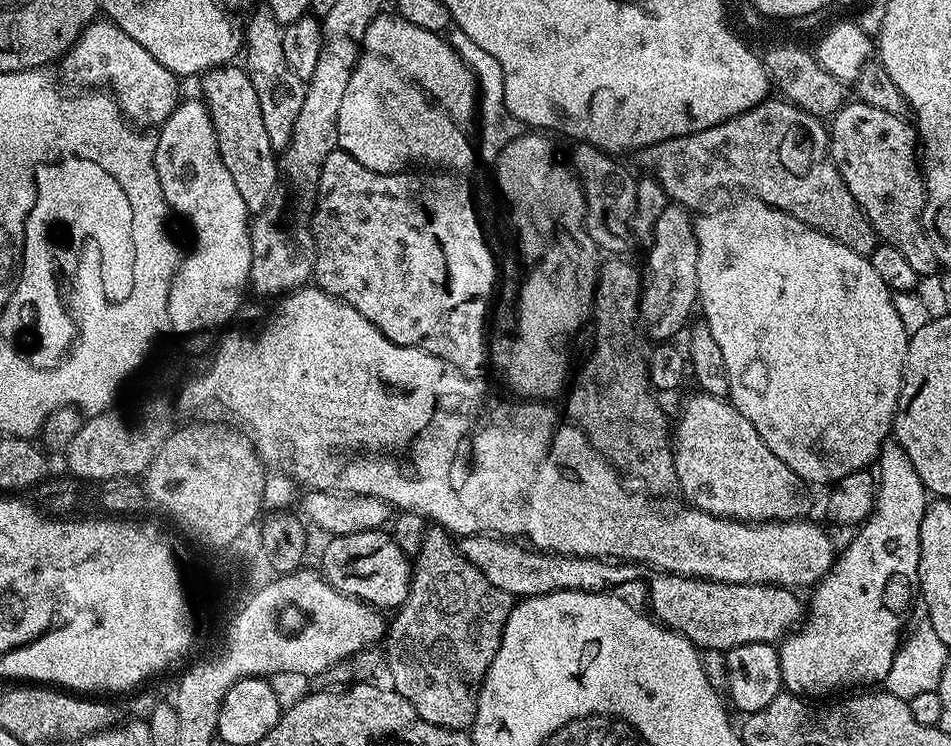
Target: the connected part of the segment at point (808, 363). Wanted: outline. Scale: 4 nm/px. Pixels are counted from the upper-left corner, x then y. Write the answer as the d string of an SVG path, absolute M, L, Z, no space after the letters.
M743 198L720 208L717 212L708 212L705 216L697 215L694 223L698 238L698 308L703 319L714 334L714 342L722 349L722 358L726 362L728 375L728 395L739 412L750 418L750 426L758 430L762 442L798 474L809 486L825 484L831 486L836 481L846 478L846 474L863 472L877 463L880 447L889 439L892 420L896 417L896 407L900 397L900 387L904 377L904 363L908 353L908 333L894 308L892 291L878 278L871 259L842 246L824 232L814 230L806 222L770 206L755 198Z

